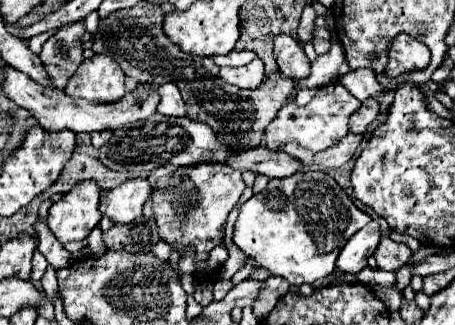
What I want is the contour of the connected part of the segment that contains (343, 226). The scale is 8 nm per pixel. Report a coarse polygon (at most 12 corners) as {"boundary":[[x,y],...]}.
{"boundary":[[331,176],[269,180],[233,242],[303,286],[369,222]]}

